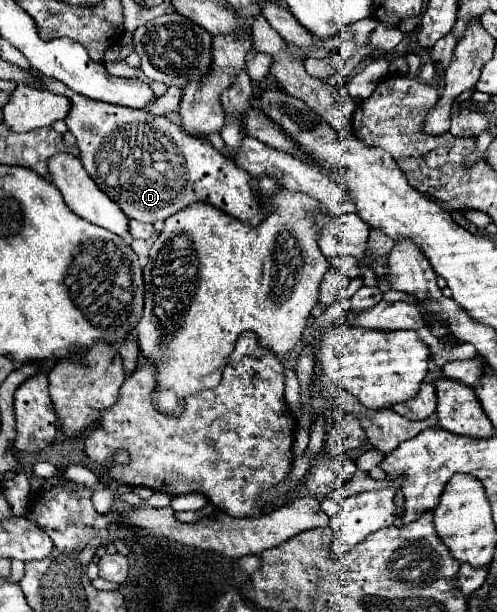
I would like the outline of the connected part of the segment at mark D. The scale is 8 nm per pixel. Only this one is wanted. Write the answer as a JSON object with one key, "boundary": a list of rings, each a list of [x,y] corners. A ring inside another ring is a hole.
{"boundary":[[[42,77],[40,87],[72,101],[72,109],[64,121],[78,141],[82,165],[94,183],[116,201],[126,217],[142,223],[164,221],[196,201],[216,205],[250,225],[256,225],[266,215],[266,209],[258,205],[254,195],[252,177],[214,149],[208,139],[182,133],[182,129],[166,117],[88,99],[50,77]]]}

